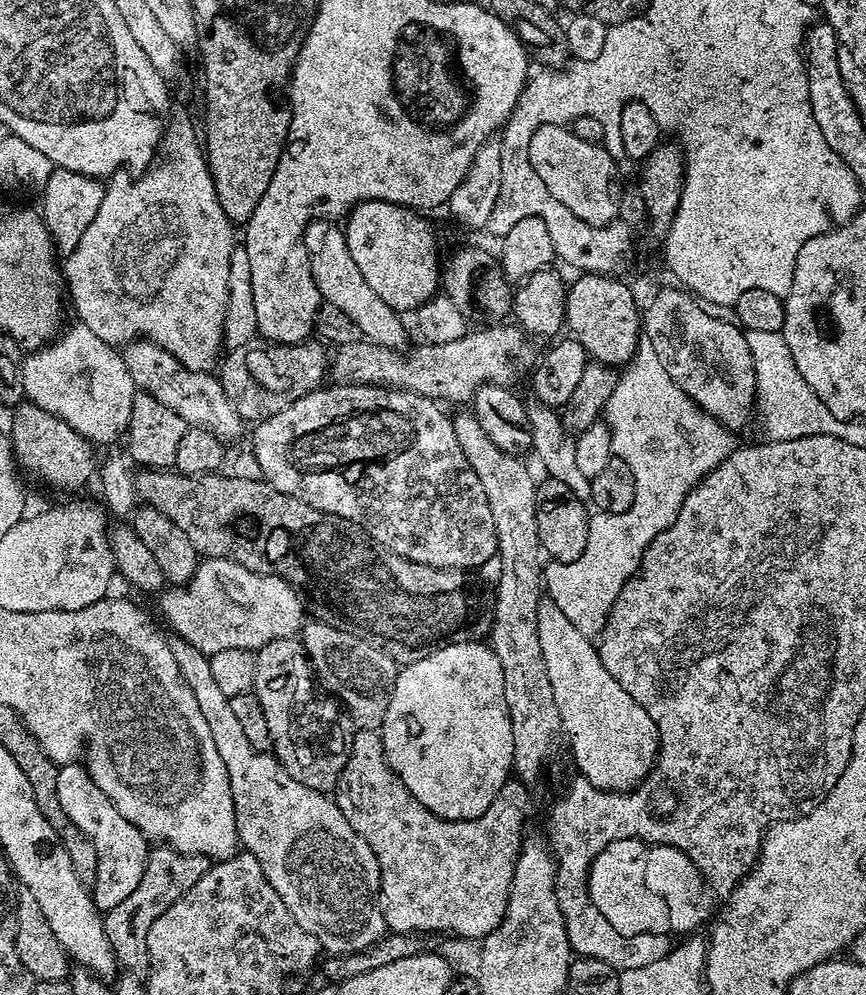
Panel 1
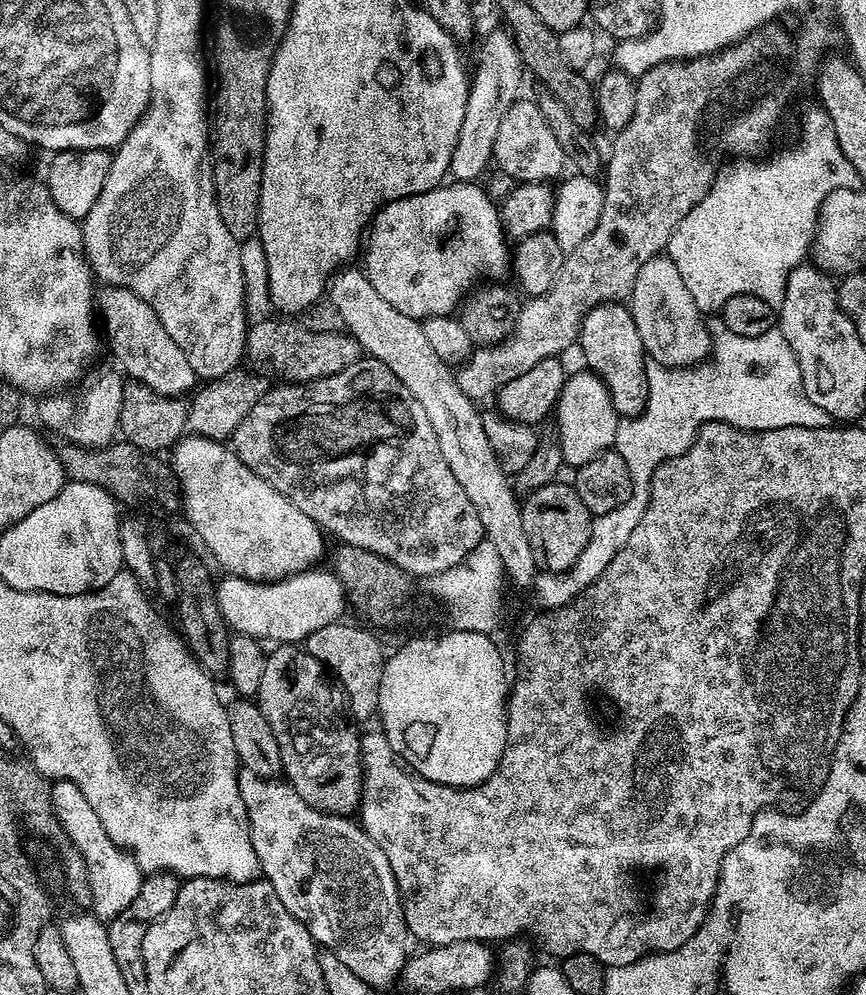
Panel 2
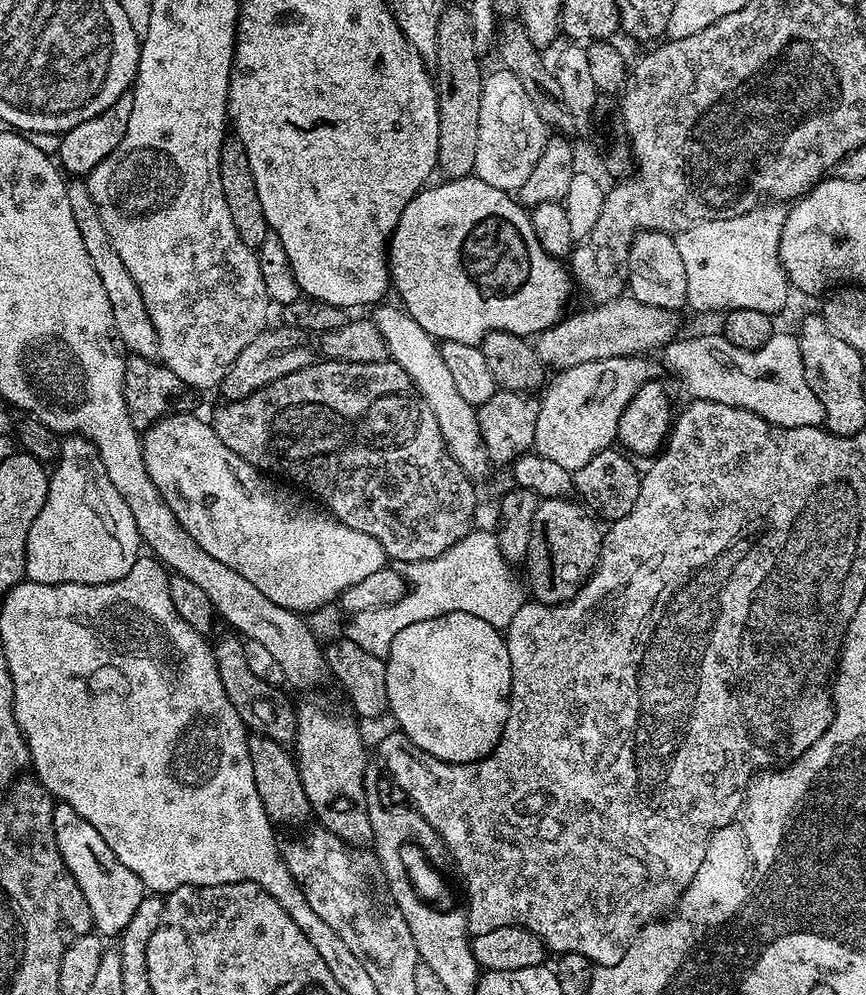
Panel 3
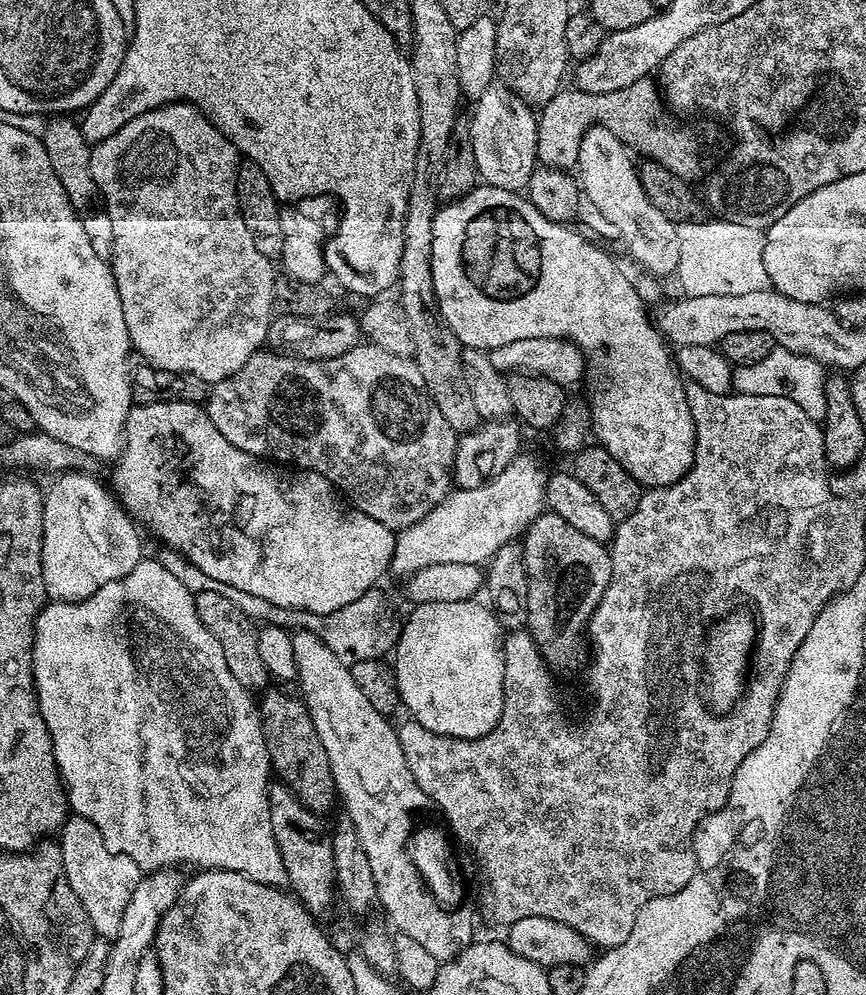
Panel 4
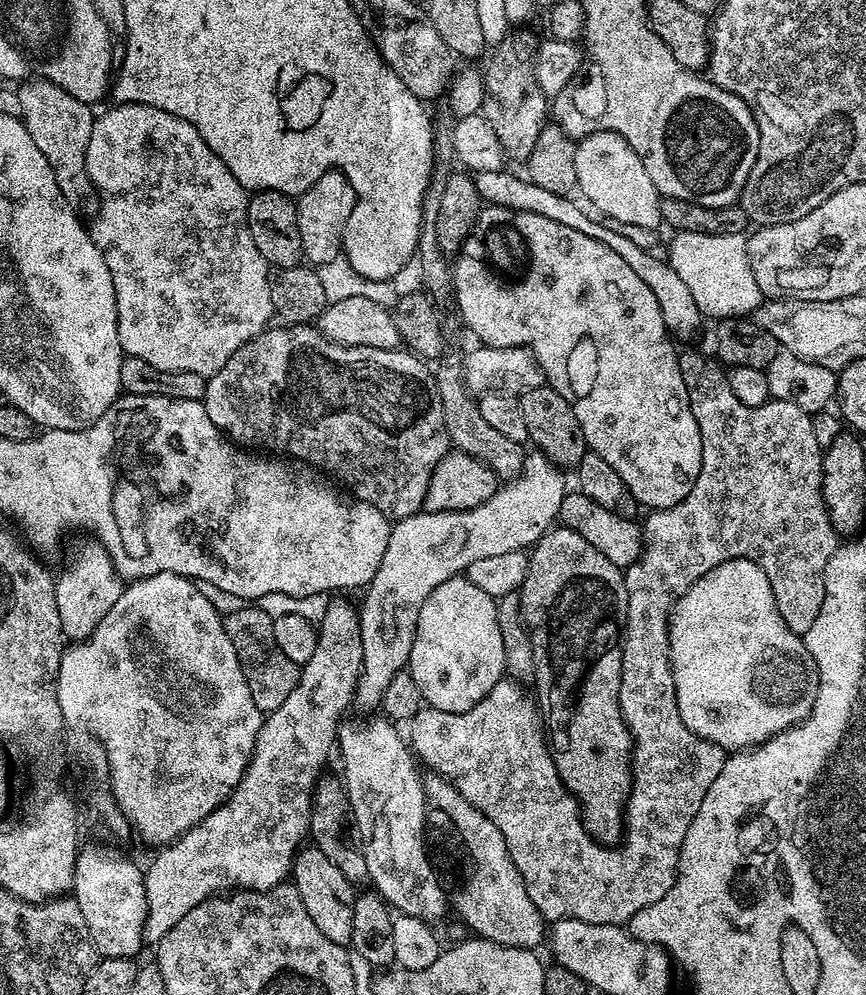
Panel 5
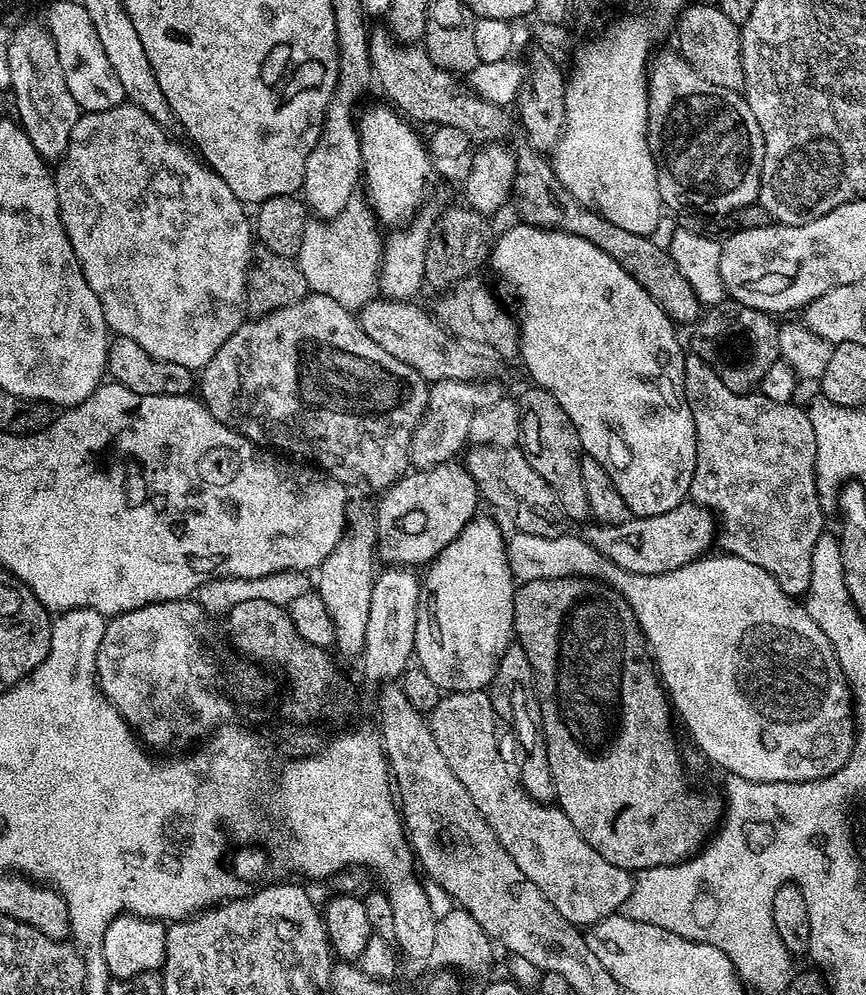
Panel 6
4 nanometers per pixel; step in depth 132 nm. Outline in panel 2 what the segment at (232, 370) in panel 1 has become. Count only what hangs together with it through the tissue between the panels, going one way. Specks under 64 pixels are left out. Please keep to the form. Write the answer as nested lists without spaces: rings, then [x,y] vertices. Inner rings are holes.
[[[269,318],[266,322],[251,325],[246,345],[247,359],[256,364],[264,363],[272,368],[274,375],[281,376],[281,381],[289,384],[308,384],[361,363],[361,346],[347,331],[315,332],[306,330],[299,322],[291,324],[288,320],[291,319]]]

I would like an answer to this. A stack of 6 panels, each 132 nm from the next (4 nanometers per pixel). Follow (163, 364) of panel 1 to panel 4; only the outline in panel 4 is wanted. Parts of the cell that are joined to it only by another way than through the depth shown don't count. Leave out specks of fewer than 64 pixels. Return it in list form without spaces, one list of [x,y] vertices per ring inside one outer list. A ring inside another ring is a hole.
[[[52,118],[47,121],[48,129],[42,132],[46,146],[46,154],[50,154],[50,166],[54,166],[54,174],[58,174],[58,182],[62,182],[62,190],[66,190],[66,198],[70,198],[70,206],[80,215],[82,230],[90,237],[90,246],[102,259],[111,261],[114,246],[114,226],[110,222],[107,211],[103,207],[96,208],[98,193],[94,174],[90,174],[91,147],[80,133],[79,123],[72,118]]]

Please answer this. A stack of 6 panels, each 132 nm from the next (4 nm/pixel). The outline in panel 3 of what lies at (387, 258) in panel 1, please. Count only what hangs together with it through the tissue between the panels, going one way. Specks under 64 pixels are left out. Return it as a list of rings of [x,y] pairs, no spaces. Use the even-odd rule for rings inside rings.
[[[476,175],[464,176],[460,180],[445,179],[444,184],[433,183],[420,189],[420,193],[413,198],[402,210],[402,218],[398,218],[398,226],[394,230],[392,239],[388,242],[388,267],[390,269],[390,284],[400,295],[399,303],[426,334],[430,334],[433,340],[443,342],[466,342],[479,345],[488,332],[513,332],[525,338],[535,337],[536,333],[544,332],[547,328],[553,328],[559,324],[565,315],[564,303],[568,300],[568,291],[573,291],[574,281],[569,269],[564,268],[559,259],[549,256],[546,250],[542,250],[542,244],[534,234],[534,226],[529,209],[521,204],[519,199],[513,198],[509,193],[498,190],[486,182],[482,182]]]

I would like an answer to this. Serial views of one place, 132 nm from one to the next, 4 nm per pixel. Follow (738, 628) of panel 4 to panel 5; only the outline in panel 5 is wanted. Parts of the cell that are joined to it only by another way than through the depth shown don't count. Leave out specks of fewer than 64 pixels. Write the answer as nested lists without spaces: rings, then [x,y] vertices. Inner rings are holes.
[[[727,560],[714,566],[686,594],[676,601],[672,615],[668,621],[668,645],[672,659],[672,673],[674,674],[674,690],[678,698],[678,714],[682,714],[682,722],[694,734],[703,740],[714,742],[726,750],[747,750],[758,744],[764,744],[772,736],[777,736],[782,730],[793,728],[808,717],[814,699],[814,672],[810,667],[808,648],[805,646],[801,633],[792,632],[786,626],[782,614],[778,614],[778,606],[774,602],[774,590],[770,590],[770,578],[754,562],[749,560]]]

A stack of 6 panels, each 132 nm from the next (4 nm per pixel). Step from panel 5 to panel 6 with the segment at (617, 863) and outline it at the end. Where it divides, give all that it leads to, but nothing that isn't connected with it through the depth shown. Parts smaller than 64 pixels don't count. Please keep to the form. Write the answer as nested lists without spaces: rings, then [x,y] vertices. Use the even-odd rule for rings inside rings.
[[[695,354],[684,357],[684,393],[694,418],[696,465],[690,500],[713,513],[718,521],[718,544],[729,556],[754,562],[787,596],[800,598],[810,586],[814,557],[812,551],[824,528],[824,512],[816,493],[816,443],[810,435],[808,413],[795,403],[770,402],[759,394],[735,392],[718,378],[703,358]],[[487,691],[449,692],[441,695],[440,701],[432,707],[430,723],[434,742],[438,742],[438,750],[442,750],[446,762],[450,762],[450,770],[454,770],[458,782],[466,786],[482,818],[486,818],[502,846],[511,854],[514,862],[518,862],[518,870],[522,870],[522,874],[526,874],[526,878],[530,878],[530,882],[534,882],[534,886],[542,890],[550,906],[554,906],[554,910],[558,910],[562,918],[577,926],[591,926],[607,916],[617,915],[623,909],[626,898],[630,898],[632,893],[633,873],[627,868],[606,862],[606,858],[602,858],[602,854],[598,854],[598,850],[591,848],[582,834],[574,830],[574,822],[570,822],[570,818],[566,818],[566,814],[558,806],[528,797],[510,764],[508,769],[508,764],[500,753],[500,744],[496,741],[496,711]]]

